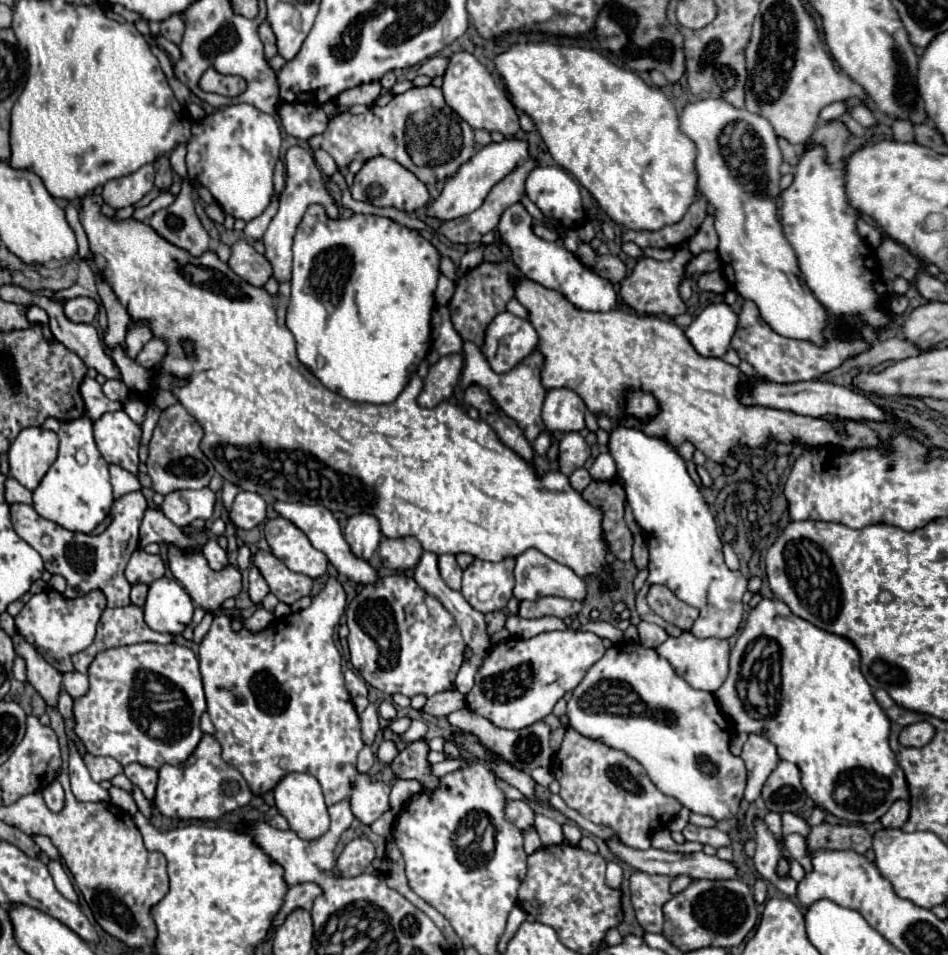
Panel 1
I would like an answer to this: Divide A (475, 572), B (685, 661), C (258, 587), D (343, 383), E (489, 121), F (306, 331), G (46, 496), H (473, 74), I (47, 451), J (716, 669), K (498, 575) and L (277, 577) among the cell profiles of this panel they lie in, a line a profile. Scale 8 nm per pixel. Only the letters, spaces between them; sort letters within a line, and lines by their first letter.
A K
B J
C
D F
E H
G
I
L

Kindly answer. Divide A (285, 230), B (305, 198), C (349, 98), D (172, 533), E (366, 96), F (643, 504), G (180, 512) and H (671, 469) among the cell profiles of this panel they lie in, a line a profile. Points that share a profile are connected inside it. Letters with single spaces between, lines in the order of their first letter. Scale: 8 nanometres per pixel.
A B
C E
D
F H
G

